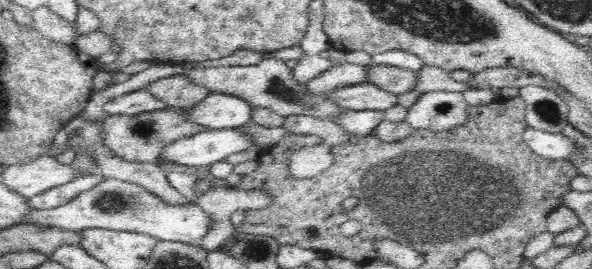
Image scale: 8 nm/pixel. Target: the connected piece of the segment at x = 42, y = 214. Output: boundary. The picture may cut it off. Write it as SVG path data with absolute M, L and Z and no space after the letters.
M106 178L102 184L81 192L76 198L62 206L37 211L32 209L23 220L24 224L55 226L62 230L95 230L106 228L126 230L155 236L160 241L182 242L188 245L200 245L202 238L212 224L212 217L200 206L168 204L162 198L138 184Z

